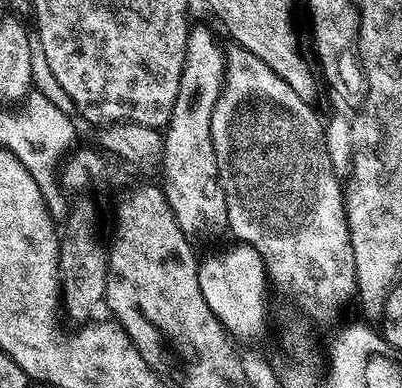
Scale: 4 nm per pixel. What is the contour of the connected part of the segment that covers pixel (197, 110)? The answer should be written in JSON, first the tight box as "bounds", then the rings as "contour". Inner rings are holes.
{"bounds":[161,24,229,242],"contour":[[[192,24],[187,31],[187,54],[177,103],[173,103],[173,115],[165,127],[161,176],[167,180],[167,202],[173,207],[181,231],[196,242],[219,237],[229,229],[225,203],[227,192],[219,180],[219,164],[211,138],[213,107],[223,94],[226,75],[227,53],[219,46],[214,31],[207,25]]]}

